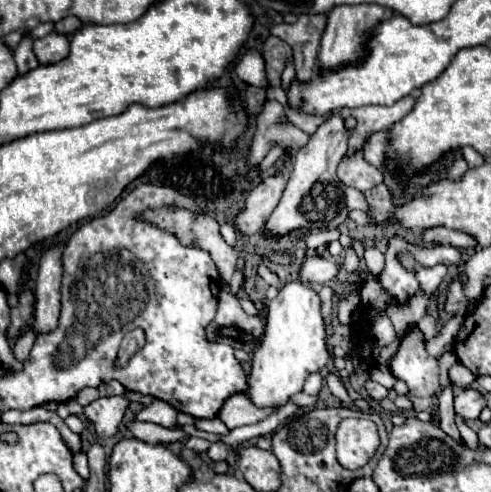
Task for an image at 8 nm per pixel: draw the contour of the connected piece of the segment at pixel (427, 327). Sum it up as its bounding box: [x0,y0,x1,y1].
[417,315,437,339]

